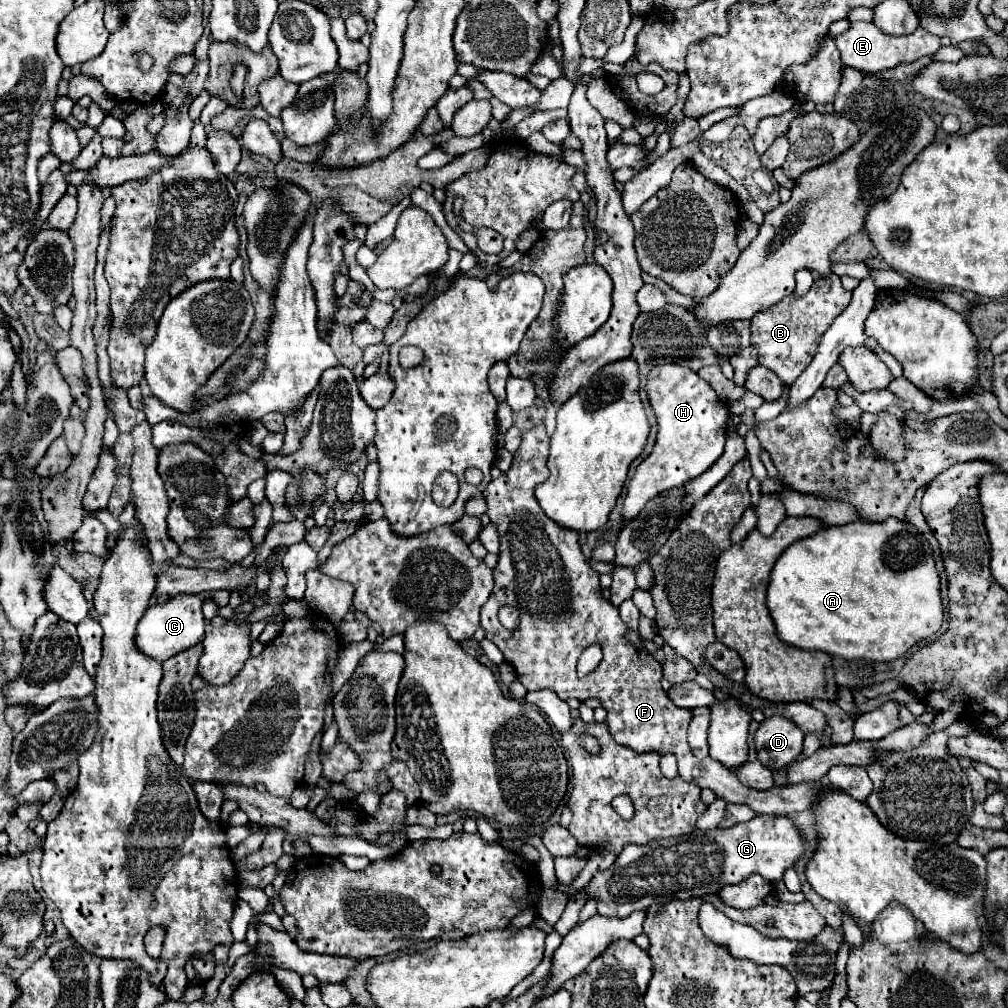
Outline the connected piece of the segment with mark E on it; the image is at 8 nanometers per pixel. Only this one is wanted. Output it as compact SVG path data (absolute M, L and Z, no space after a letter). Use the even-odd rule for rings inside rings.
M862 21L862 23L852 23L852 27L846 33L838 35L836 45L838 45L838 51L842 55L842 63L846 67L854 67L854 69L860 69L864 73L878 73L884 69L892 69L900 63L912 63L924 55L934 55L940 47L940 37L930 35L922 27L918 27L910 35L894 37L894 35L880 33L872 23Z

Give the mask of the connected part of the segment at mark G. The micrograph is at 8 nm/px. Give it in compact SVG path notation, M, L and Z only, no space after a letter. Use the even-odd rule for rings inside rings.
M756 815L748 823L734 825L732 829L708 829L700 833L694 829L690 835L674 839L652 839L646 845L624 845L618 859L610 869L594 873L592 881L584 887L588 899L598 901L598 915L628 917L636 909L652 907L652 897L662 899L692 899L708 893L718 893L724 885L734 885L752 873L768 881L780 881L784 871L804 855L804 843L786 817Z

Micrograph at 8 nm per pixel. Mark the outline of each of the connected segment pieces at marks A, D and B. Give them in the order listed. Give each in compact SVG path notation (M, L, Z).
M888 519L882 523L874 523L874 521L852 521L846 525L836 525L836 527L826 527L816 531L814 535L800 539L796 543L792 543L776 561L772 573L770 573L770 583L768 583L768 591L766 591L766 607L770 611L770 617L776 625L776 633L782 641L786 641L788 645L794 645L798 649L804 651L824 651L828 655L836 655L842 659L862 659L866 663L882 663L882 661L894 661L900 655L904 655L912 645L934 637L940 627L942 627L942 619L944 619L944 611L942 611L942 601L940 601L940 579L938 579L938 571L934 565L934 557L932 557L932 549L928 545L928 541L922 537L922 533L918 533L914 529L914 525L900 521L900 519Z
M774 715L760 723L756 731L758 761L768 769L782 769L790 765L802 751L804 733L786 717Z
M832 273L828 277L816 279L804 297L790 295L766 311L756 313L750 319L750 343L758 349L758 363L772 369L782 379L782 383L794 383L812 361L824 329L828 329L828 325L832 325L832 321L848 307L850 297L852 293L842 287L840 277Z

